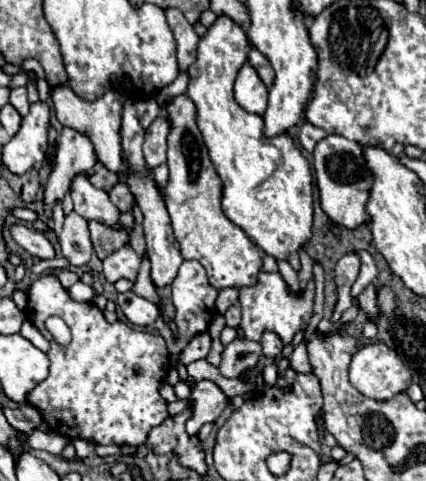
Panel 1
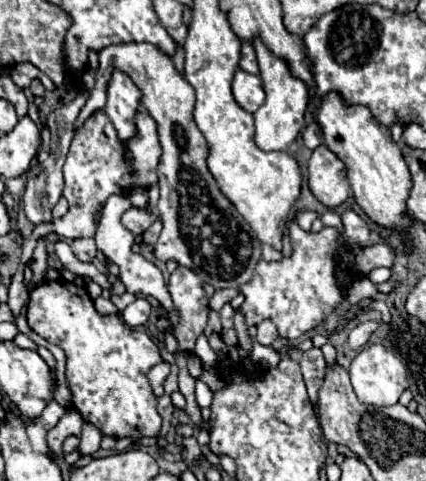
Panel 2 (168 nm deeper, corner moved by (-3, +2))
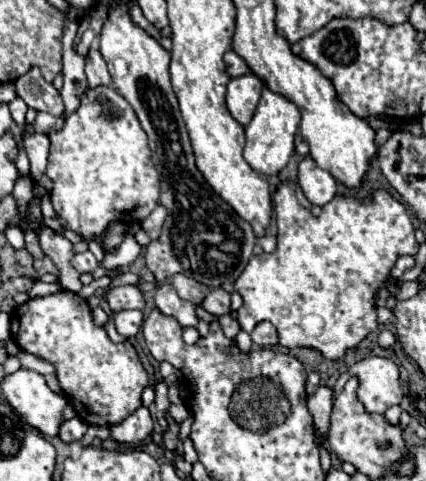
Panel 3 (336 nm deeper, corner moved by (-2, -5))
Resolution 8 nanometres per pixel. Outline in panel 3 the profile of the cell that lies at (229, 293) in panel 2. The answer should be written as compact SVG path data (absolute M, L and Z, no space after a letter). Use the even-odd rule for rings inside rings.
M224 288L210 290L210 294L202 302L202 308L208 310L210 314L214 314L214 316L228 314L230 312L230 294Z

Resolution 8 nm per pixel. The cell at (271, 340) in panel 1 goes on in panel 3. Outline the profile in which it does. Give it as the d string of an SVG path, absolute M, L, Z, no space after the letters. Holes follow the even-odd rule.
M260 322L254 330L252 330L252 342L258 348L272 348L278 344L278 332L270 322Z

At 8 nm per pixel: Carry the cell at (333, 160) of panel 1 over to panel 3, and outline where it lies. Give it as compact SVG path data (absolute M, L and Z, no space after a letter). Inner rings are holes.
M306 156L298 166L298 182L304 196L314 206L324 206L336 196L336 180L324 168L320 168L310 156Z

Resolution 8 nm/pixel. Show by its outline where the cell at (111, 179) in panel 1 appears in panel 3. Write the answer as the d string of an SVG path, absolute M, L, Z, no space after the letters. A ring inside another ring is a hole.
M94 88L88 90L88 96L84 96L84 104L68 116L64 128L50 136L50 156L48 156L48 178L52 180L52 206L58 214L62 214L62 220L66 220L66 226L84 238L88 248L96 254L96 258L102 258L102 248L94 242L96 236L102 234L102 230L112 220L122 222L136 222L144 220L156 206L160 196L160 178L150 158L150 146L148 136L140 128L140 122L136 120L136 114L132 112L132 106L114 90L114 88Z

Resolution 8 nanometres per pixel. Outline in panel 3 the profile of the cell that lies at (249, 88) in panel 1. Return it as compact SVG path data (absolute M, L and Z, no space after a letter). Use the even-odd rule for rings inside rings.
M246 74L230 80L228 92L226 92L226 104L230 114L242 126L246 126L252 120L262 88L264 88L264 82L256 74Z

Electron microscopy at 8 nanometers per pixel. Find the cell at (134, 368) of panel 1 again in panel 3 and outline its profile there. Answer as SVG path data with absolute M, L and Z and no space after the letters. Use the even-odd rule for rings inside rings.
M60 290L50 296L30 298L28 302L16 306L16 310L12 312L10 332L12 332L12 340L22 350L44 358L46 362L50 362L56 368L58 382L62 386L62 392L64 392L68 404L76 410L78 418L82 418L86 424L116 426L142 406L142 392L148 386L148 372L144 370L136 348L128 340L114 344L108 338L106 328L94 324L90 306L82 296L68 292L68 290Z

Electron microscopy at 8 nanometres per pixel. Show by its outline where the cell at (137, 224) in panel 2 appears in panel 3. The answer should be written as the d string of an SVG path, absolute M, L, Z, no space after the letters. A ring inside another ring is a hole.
M156 208L144 222L142 222L142 230L152 238L152 240L156 240L158 236L160 236L160 230L162 230L162 222L164 222L164 216L166 216L166 212L164 212L164 208Z

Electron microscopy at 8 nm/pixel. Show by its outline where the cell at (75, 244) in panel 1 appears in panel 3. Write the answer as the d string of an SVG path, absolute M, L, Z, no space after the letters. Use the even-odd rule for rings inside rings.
M86 250L86 252L82 252L82 254L74 254L72 266L74 266L80 274L84 274L84 272L94 272L94 270L98 268L98 262L96 262L94 254L92 254L90 250Z

